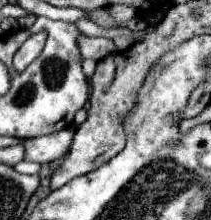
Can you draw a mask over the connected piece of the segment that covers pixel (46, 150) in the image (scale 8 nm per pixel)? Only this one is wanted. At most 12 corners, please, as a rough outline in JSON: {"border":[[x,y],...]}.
{"border":[[74,128],[24,140],[26,160],[48,164],[62,158]]}

